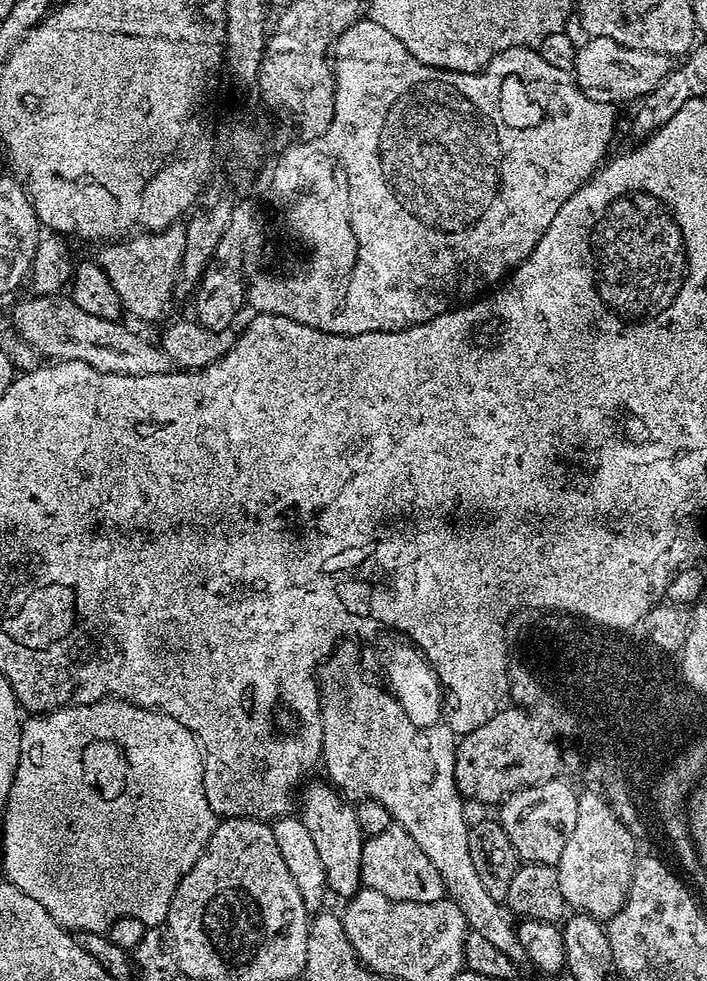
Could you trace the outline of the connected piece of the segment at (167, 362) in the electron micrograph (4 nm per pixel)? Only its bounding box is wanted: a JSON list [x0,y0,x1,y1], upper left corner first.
[10,294,173,376]

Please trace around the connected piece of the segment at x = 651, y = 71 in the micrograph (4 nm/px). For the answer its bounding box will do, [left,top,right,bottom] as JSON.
[574,36,674,106]

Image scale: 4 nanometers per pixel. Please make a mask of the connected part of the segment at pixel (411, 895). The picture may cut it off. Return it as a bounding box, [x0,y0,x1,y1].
[360,826,445,902]

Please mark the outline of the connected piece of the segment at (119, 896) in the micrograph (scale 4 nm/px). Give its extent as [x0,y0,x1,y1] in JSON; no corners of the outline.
[4,698,218,933]

